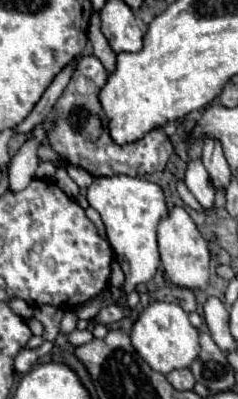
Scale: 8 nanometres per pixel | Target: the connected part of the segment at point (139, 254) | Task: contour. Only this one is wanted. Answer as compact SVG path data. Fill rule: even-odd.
M125 174L109 176L109 178L101 176L101 178L94 178L93 184L89 186L87 200L101 214L105 230L107 230L107 238L111 242L111 248L113 248L117 260L125 262L125 264L119 264L123 268L123 272L125 272L125 290L131 292L131 290L135 290L137 284L149 282L155 276L157 268L159 268L159 252L157 252L157 234L155 234L155 230L157 230L159 220L163 220L169 214L163 190L155 182L149 182L145 178L131 178L131 176L125 176Z

